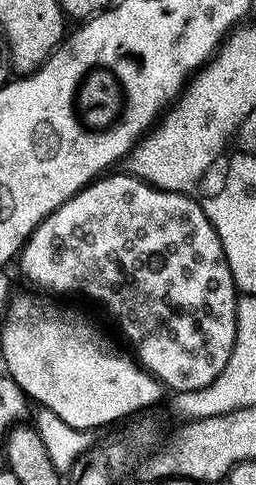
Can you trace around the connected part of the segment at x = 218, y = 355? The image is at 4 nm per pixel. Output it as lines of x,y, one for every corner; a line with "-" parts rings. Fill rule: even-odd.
129,173
114,174
95,179
39,223
16,264
34,286
31,288
55,296
87,295
110,311
119,333
126,338
125,346
163,388
171,387
171,392
177,393
208,386
224,369
236,340
239,296
224,257
224,245
194,199
153,187

